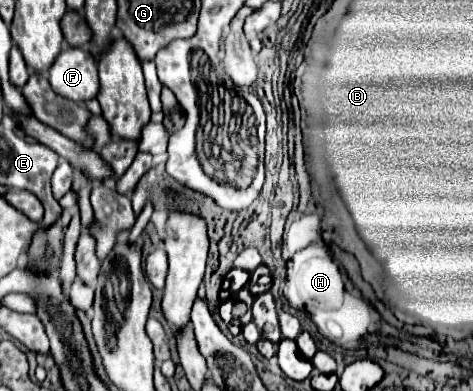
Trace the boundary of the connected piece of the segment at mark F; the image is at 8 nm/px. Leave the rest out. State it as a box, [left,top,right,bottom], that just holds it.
[49,44,99,102]

